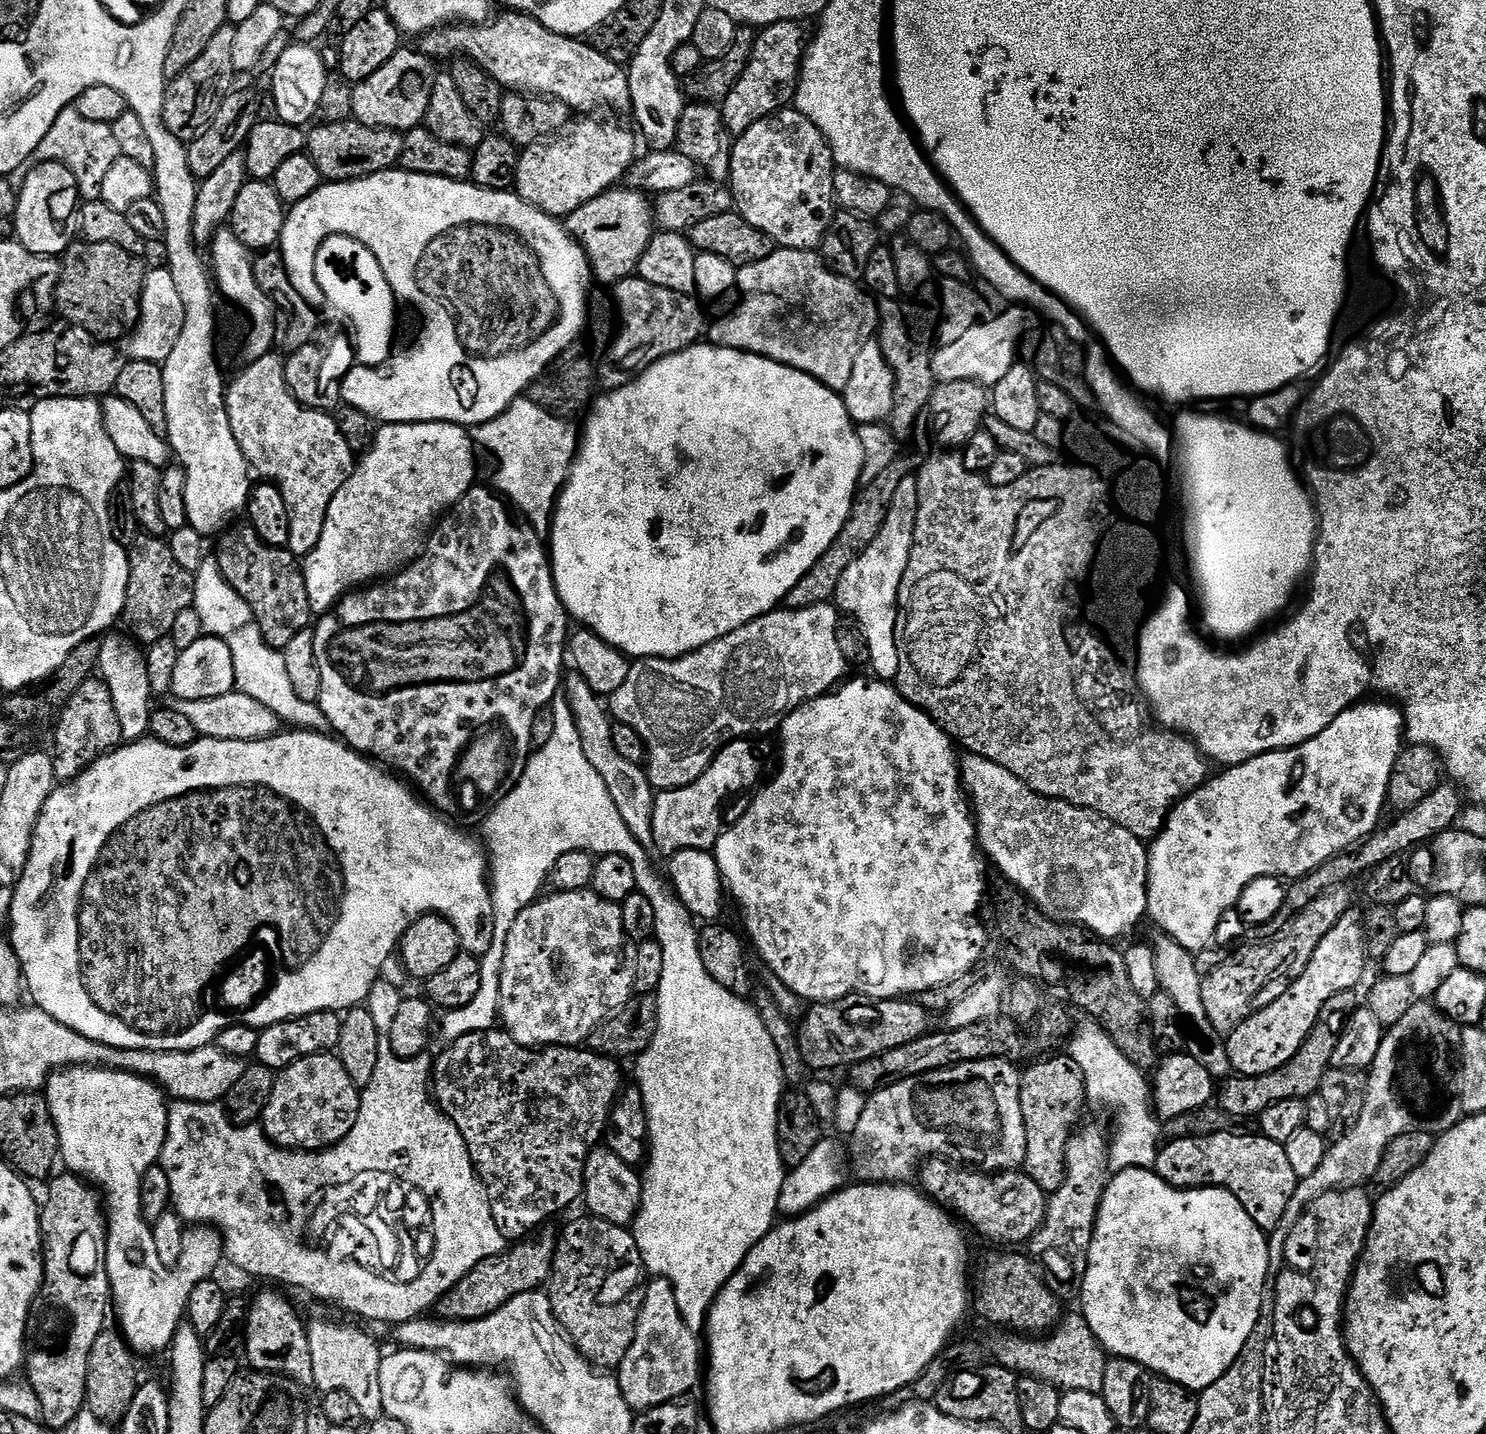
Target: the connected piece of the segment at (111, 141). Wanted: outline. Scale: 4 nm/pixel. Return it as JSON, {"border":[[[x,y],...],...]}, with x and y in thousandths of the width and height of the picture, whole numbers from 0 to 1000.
{"border":[[[46,74],[36,82],[36,88],[31,91],[31,96],[26,99],[26,105],[23,105],[21,110],[22,115],[26,114],[41,114],[50,121],[52,127],[52,132],[57,140],[67,139],[69,127],[71,125],[74,116],[81,108],[79,99],[77,97],[77,91],[74,86],[69,85],[61,85],[52,79],[50,74]]]}

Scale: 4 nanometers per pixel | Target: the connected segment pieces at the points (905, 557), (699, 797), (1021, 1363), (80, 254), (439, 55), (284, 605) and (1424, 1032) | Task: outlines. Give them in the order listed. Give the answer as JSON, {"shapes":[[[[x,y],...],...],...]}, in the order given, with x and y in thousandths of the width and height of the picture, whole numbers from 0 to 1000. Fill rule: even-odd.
{"shapes":[[[[612,331],[602,342],[602,347],[598,354],[596,364],[591,370],[591,375],[583,381],[583,384],[573,393],[572,397],[567,400],[561,421],[569,430],[578,435],[583,442],[585,453],[584,463],[593,474],[602,475],[604,470],[604,448],[603,444],[603,432],[606,427],[604,414],[610,395],[612,392],[612,384],[615,378],[615,364],[618,361],[618,339],[616,332]]],[[[505,515],[492,516],[480,529],[476,536],[469,544],[464,545],[464,548],[451,550],[441,553],[439,559],[440,591],[447,594],[448,598],[452,597],[456,593],[481,592],[482,585],[485,584],[486,579],[485,566],[487,565],[487,560],[497,552],[505,553],[512,546],[511,524],[506,519],[508,518]]],[[[729,916],[723,917],[717,917],[707,930],[702,933],[688,930],[673,930],[673,932],[668,936],[668,940],[666,939],[670,950],[686,960],[695,960],[707,964],[716,971],[731,969],[740,971],[746,946],[739,936],[736,927],[734,927]]],[[[49,169],[42,179],[40,195],[38,197],[36,210],[43,218],[54,225],[73,223],[83,218],[92,217],[94,206],[97,204],[98,185],[94,179],[82,174],[74,169],[58,170]]],[[[347,7],[328,16],[303,16],[282,26],[281,33],[291,43],[314,40],[326,50],[339,63],[377,70],[384,77],[396,79],[398,75],[420,75],[425,72],[422,50],[408,38],[390,26],[373,24],[361,15],[360,10]]],[[[169,367],[159,368],[154,368],[147,374],[148,380],[144,384],[144,388],[152,406],[168,421],[176,445],[179,445],[182,452],[190,453],[211,432],[203,391],[193,382],[185,382],[176,378]]],[[[952,699],[946,704],[946,707],[943,707],[941,713],[932,719],[927,738],[925,738],[922,745],[919,768],[917,771],[914,782],[911,782],[911,785],[904,791],[896,796],[894,803],[890,808],[890,813],[887,813],[887,816],[884,816],[882,821],[873,825],[871,835],[867,842],[880,843],[890,831],[895,831],[898,828],[920,826],[920,823],[921,825],[926,819],[927,810],[930,810],[930,805],[933,805],[933,799],[935,799],[935,796],[938,796],[941,791],[952,789],[971,791],[983,783],[984,773],[981,755],[981,732],[983,719],[983,715],[979,714],[974,709],[971,709],[964,699]]]]}

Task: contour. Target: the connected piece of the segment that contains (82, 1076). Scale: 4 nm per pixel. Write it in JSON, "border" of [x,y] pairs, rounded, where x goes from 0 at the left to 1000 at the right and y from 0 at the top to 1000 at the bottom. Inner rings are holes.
{"border":[[[42,745],[32,751],[28,764],[36,780],[40,797],[40,809],[45,817],[59,821],[69,832],[73,852],[73,869],[70,879],[73,884],[73,897],[77,915],[81,917],[80,928],[92,944],[115,941],[117,930],[127,914],[127,895],[118,895],[113,890],[114,882],[106,877],[102,854],[96,847],[96,821],[100,815],[106,814],[108,803],[112,796],[113,771],[112,762],[107,756],[97,750],[81,748],[78,745]]]}

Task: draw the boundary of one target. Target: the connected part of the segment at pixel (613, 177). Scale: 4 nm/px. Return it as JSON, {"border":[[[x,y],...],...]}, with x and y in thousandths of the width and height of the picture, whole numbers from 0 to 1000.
{"border":[[[390,82],[373,96],[351,105],[346,132],[348,137],[371,151],[381,152],[389,144],[397,141],[397,138],[402,138],[422,123],[429,109],[429,93],[425,89],[396,83],[398,82]]]}

